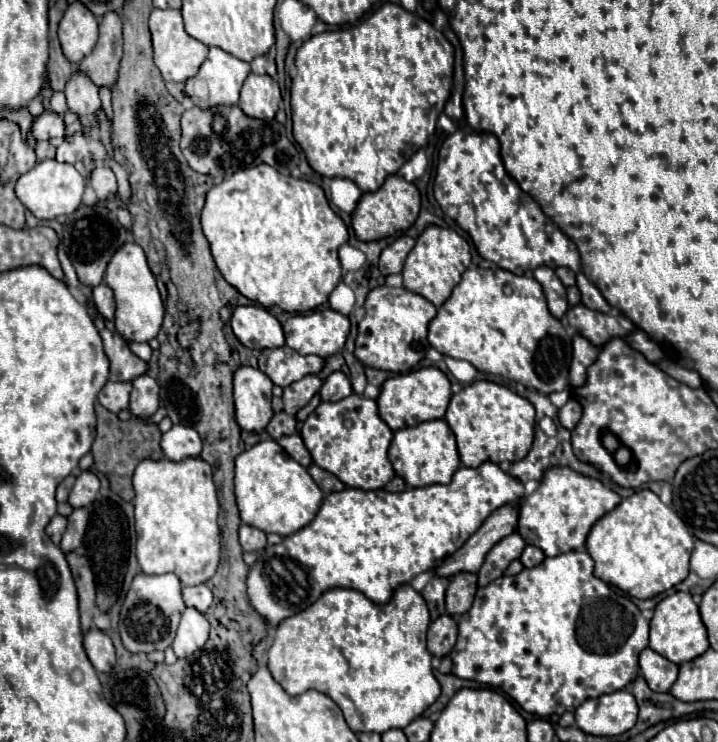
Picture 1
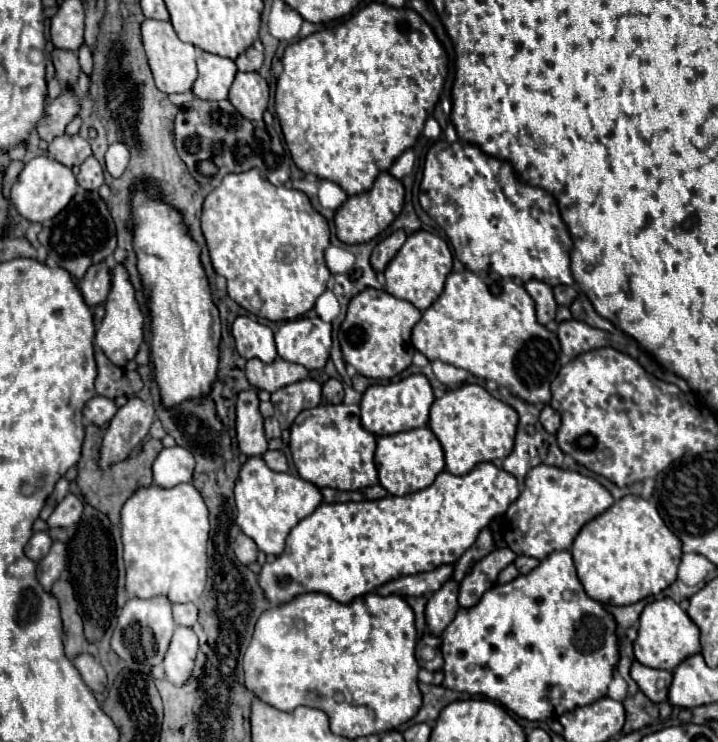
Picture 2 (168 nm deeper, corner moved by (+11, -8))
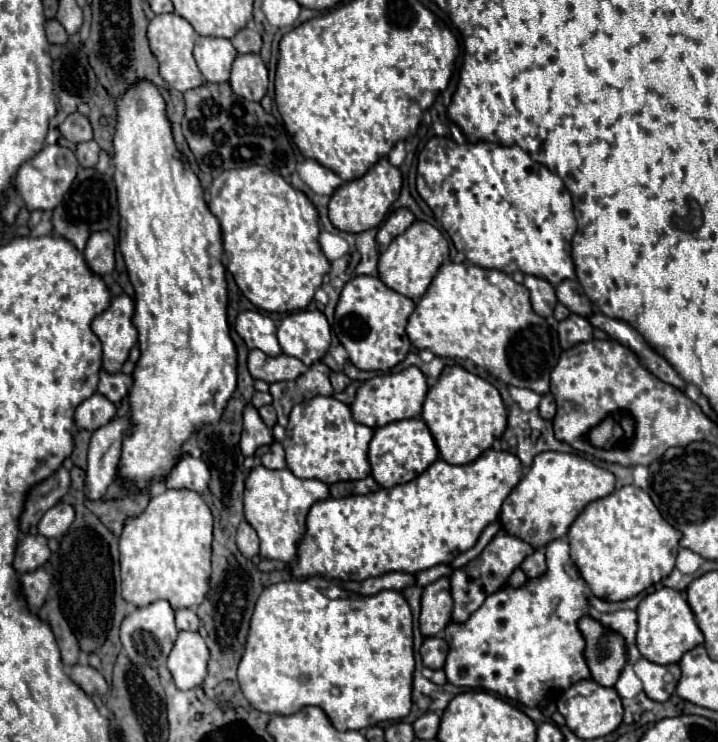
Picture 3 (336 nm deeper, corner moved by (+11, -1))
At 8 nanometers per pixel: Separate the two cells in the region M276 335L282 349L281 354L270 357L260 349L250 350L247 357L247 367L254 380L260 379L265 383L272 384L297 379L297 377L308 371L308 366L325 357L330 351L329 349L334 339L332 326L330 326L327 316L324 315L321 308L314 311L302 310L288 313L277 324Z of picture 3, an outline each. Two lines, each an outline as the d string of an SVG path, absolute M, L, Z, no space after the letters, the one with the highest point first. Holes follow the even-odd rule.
M323 309L302 310L290 312L282 321L277 324L276 331L279 346L285 355L290 355L300 359L305 365L311 366L312 363L322 360L330 351L333 342L332 326L330 326L327 316Z
M260 349L250 350L247 367L254 380L260 379L268 384L297 379L308 371L308 365L300 359L285 355L283 352L270 357Z

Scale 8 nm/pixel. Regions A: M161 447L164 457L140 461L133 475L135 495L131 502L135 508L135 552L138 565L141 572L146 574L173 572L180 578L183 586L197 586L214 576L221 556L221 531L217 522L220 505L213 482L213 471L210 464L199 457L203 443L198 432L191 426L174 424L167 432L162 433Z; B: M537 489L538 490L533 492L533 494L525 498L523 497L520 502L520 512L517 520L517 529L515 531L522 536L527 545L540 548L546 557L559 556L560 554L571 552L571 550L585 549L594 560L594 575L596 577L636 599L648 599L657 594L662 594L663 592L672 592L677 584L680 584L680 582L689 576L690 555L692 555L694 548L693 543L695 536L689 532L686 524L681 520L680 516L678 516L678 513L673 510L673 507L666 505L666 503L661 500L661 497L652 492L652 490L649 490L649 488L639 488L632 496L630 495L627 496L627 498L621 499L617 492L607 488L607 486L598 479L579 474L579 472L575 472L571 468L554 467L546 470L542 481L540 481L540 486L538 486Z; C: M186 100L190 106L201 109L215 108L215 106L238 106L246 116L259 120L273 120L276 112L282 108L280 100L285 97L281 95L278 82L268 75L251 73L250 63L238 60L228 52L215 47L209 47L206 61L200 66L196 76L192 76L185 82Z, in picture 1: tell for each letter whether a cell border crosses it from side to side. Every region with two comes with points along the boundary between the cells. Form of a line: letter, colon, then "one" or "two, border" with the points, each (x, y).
A: two, border (164, 457), (174, 461), (189, 456), (198, 457)
B: two, border (621, 499), (591, 526), (585, 539), (585, 548)
C: two, border (250, 72), (239, 90), (237, 105)

